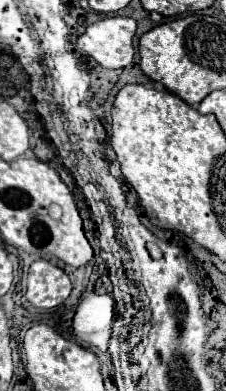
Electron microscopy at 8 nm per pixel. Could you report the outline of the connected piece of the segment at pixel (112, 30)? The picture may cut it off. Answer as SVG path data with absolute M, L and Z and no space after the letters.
M127 16L103 18L87 26L77 38L77 48L89 54L97 64L107 70L125 68L133 60L133 36L135 20Z

